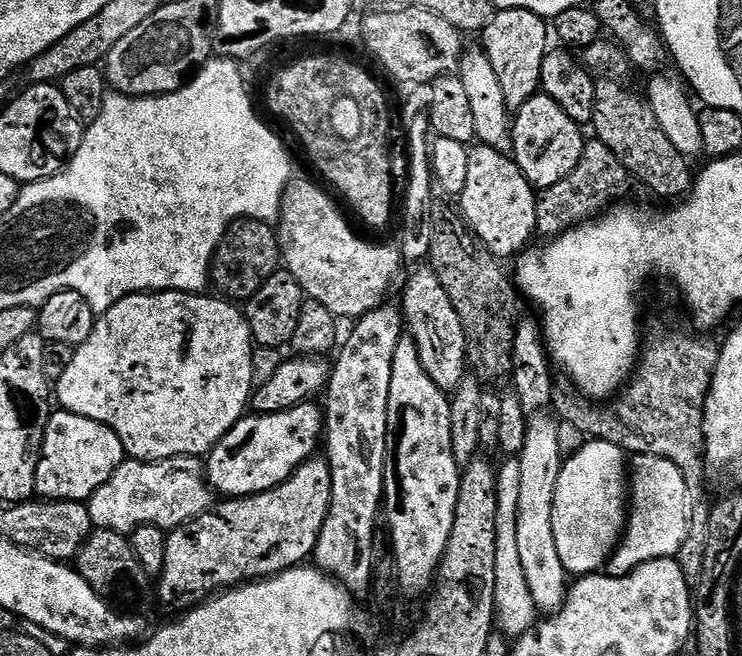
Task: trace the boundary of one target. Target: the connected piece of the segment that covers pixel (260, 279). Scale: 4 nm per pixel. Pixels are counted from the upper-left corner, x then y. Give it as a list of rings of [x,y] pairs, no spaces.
[[[235,220],[224,232],[212,256],[210,284],[229,302],[246,302],[281,267],[280,238],[267,220]]]

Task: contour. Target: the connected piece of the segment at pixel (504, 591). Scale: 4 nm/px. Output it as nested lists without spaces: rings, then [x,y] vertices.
[[[508,458],[499,465],[496,473],[498,482],[498,518],[494,522],[497,542],[494,546],[494,598],[496,599],[496,620],[498,628],[508,638],[519,638],[528,632],[538,620],[536,603],[530,598],[526,576],[522,574],[522,561],[518,555],[518,478],[520,461]]]

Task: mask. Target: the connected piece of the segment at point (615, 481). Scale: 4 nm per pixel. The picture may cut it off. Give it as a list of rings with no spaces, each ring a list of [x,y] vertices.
[[[589,439],[577,453],[565,459],[554,490],[552,529],[565,573],[573,572],[576,578],[599,573],[620,543],[628,513],[624,449],[605,440]]]

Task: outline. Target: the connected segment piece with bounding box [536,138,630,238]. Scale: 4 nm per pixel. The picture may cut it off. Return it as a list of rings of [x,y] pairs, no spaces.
[[[589,139],[584,145],[578,166],[574,166],[574,170],[570,170],[562,182],[539,193],[536,202],[536,232],[544,235],[544,238],[555,238],[569,228],[576,228],[584,221],[601,215],[613,202],[627,197],[624,195],[628,192],[628,184],[630,177],[622,162],[614,158],[612,151],[601,140]]]

